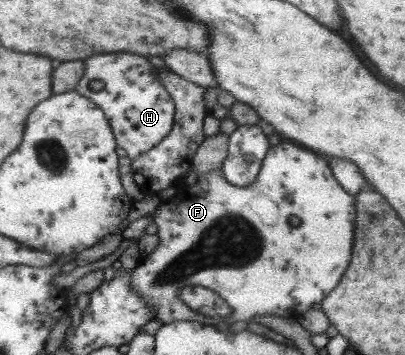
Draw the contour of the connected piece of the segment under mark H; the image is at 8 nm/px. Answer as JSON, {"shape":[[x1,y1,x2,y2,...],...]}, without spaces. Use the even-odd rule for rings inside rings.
{"shape":[[127,52,91,56,85,62,85,76,77,84,76,90,81,96,92,100,104,112,105,118,113,131,116,143,126,150,127,157,132,161,139,158,145,151,151,150,156,144,159,144,163,140,163,137,167,136,173,128,175,114,174,102,167,89,158,79,156,68,151,66,149,60,145,60,143,56,127,54],[93,80,101,80,103,82,103,89,97,90,97,92,92,90,89,84]]}

